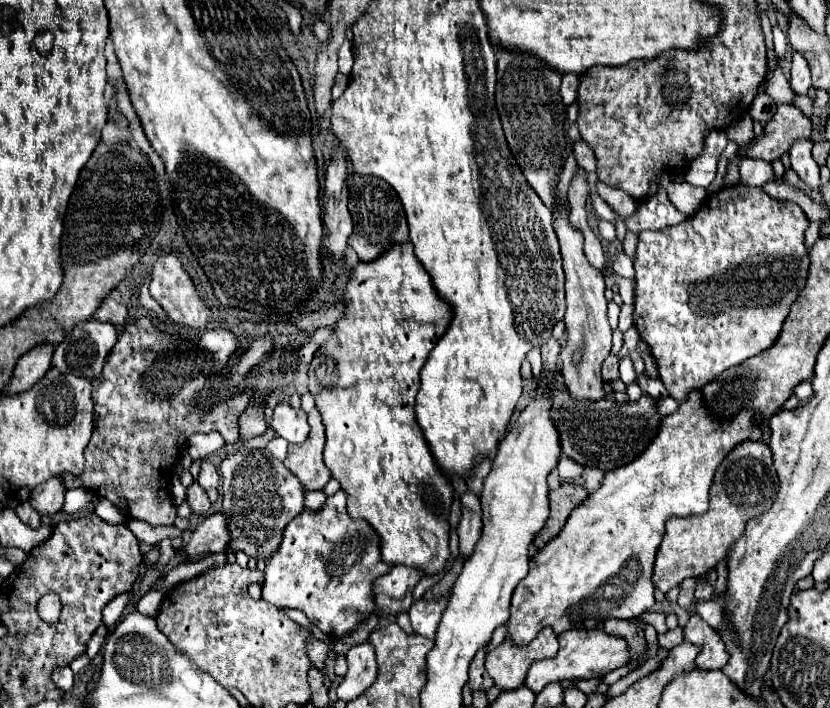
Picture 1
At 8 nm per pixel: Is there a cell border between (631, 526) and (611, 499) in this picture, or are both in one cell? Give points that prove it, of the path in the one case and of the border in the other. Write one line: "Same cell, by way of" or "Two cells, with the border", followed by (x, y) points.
Same cell, by way of (623, 513)

